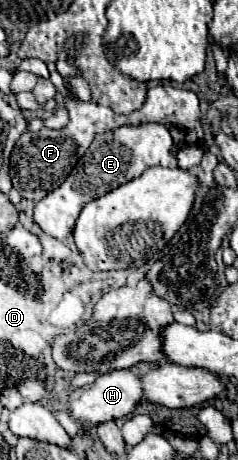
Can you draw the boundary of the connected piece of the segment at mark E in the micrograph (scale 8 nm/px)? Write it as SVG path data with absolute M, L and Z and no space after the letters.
M159 123L123 125L123 127L107 131L107 133L97 133L95 141L89 145L87 153L77 161L77 165L69 173L69 177L55 191L51 191L45 199L41 199L35 205L33 219L47 235L51 235L55 239L65 239L73 231L81 209L89 201L139 177L145 169L149 169L153 165L177 167L175 143L165 125L159 125Z

